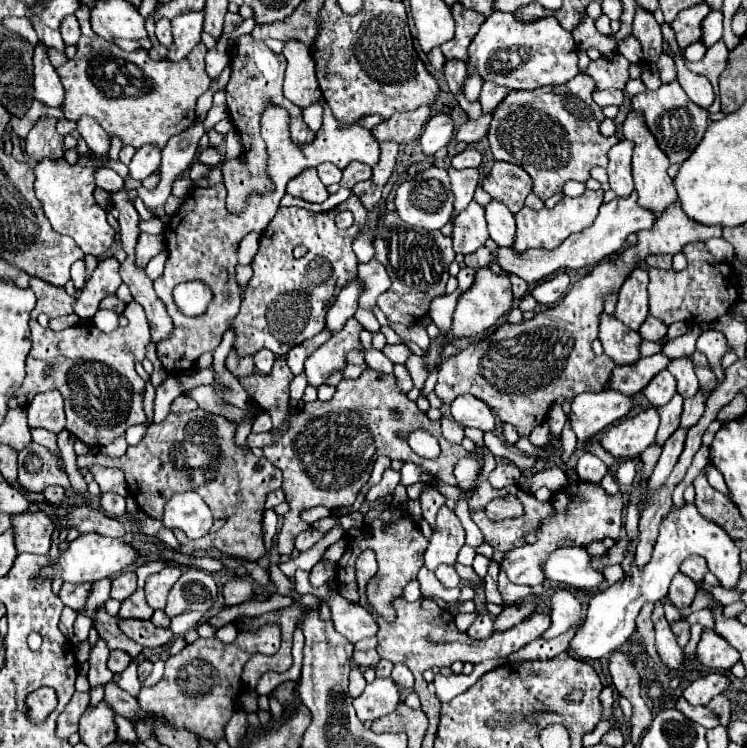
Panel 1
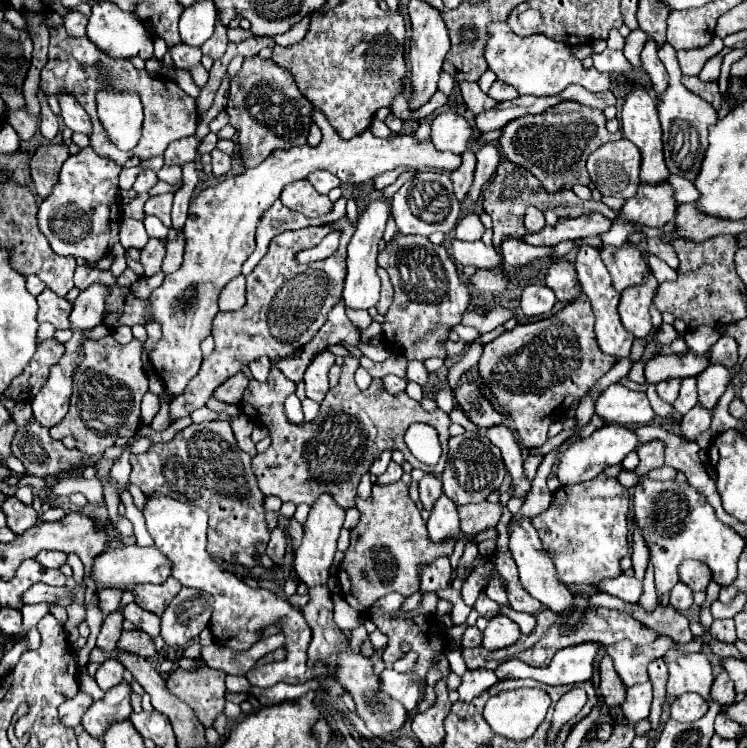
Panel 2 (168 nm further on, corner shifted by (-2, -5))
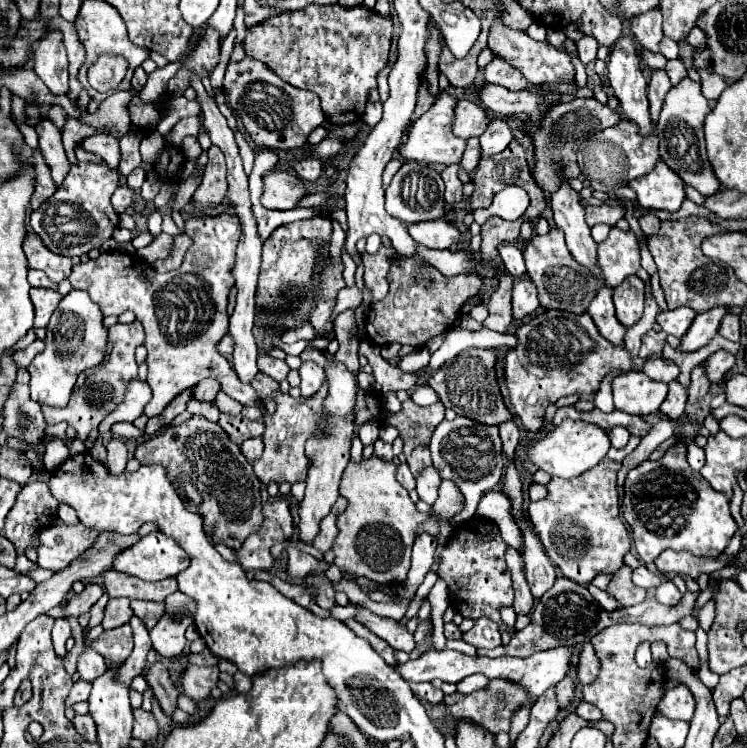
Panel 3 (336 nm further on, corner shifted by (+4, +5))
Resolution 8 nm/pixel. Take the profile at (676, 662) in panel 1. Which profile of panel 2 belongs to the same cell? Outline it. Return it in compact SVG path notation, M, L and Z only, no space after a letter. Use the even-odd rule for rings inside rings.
M669 650L665 656L669 668L667 694L687 694L695 692L705 700L711 700L709 690L713 684L711 664L705 654L681 654L679 650Z

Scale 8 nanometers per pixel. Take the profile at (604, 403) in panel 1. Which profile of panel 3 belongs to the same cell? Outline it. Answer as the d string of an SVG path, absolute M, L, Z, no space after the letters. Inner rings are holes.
M625 372L613 380L615 408L633 416L649 416L667 396L667 384L651 382L643 372Z

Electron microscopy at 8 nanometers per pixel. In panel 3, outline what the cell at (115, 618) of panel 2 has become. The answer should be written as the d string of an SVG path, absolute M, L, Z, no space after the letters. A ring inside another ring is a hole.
M111 598L105 608L105 618L101 622L103 628L115 628L121 624L127 624L133 616L133 610L129 606L129 598Z

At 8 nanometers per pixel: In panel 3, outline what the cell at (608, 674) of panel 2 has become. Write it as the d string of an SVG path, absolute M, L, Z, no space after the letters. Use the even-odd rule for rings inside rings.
M589 642L583 644L583 652L579 656L579 666L577 666L577 678L579 678L579 682L583 686L593 684L595 678L599 676L599 668L601 668L601 662L599 662L599 658L595 654L595 648L591 648Z

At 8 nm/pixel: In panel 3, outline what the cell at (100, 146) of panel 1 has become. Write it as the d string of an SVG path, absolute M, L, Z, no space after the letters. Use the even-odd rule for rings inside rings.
M53 32L39 40L33 58L33 70L45 82L45 86L55 94L69 92L69 74L67 74L67 54L61 44L61 34Z

